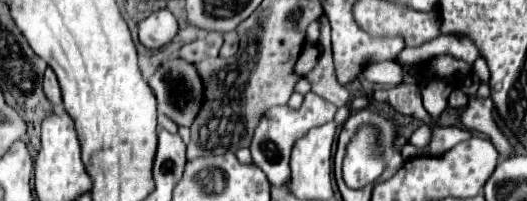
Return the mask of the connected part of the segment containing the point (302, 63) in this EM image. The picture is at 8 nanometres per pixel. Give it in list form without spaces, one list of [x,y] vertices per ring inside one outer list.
[[[305,45],[305,47],[301,49],[301,55],[299,55],[299,59],[297,59],[295,71],[297,71],[299,75],[305,75],[307,71],[311,71],[311,69],[315,67],[317,59],[319,59],[317,45]]]

